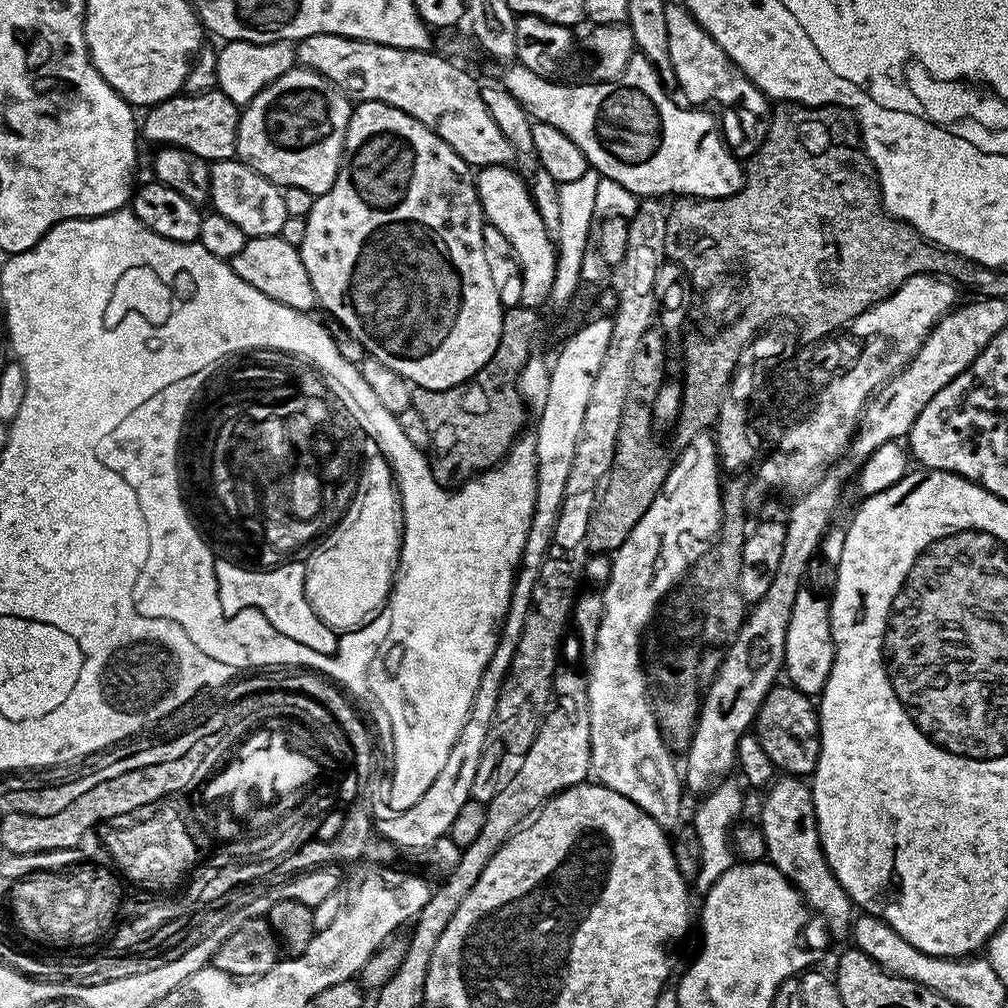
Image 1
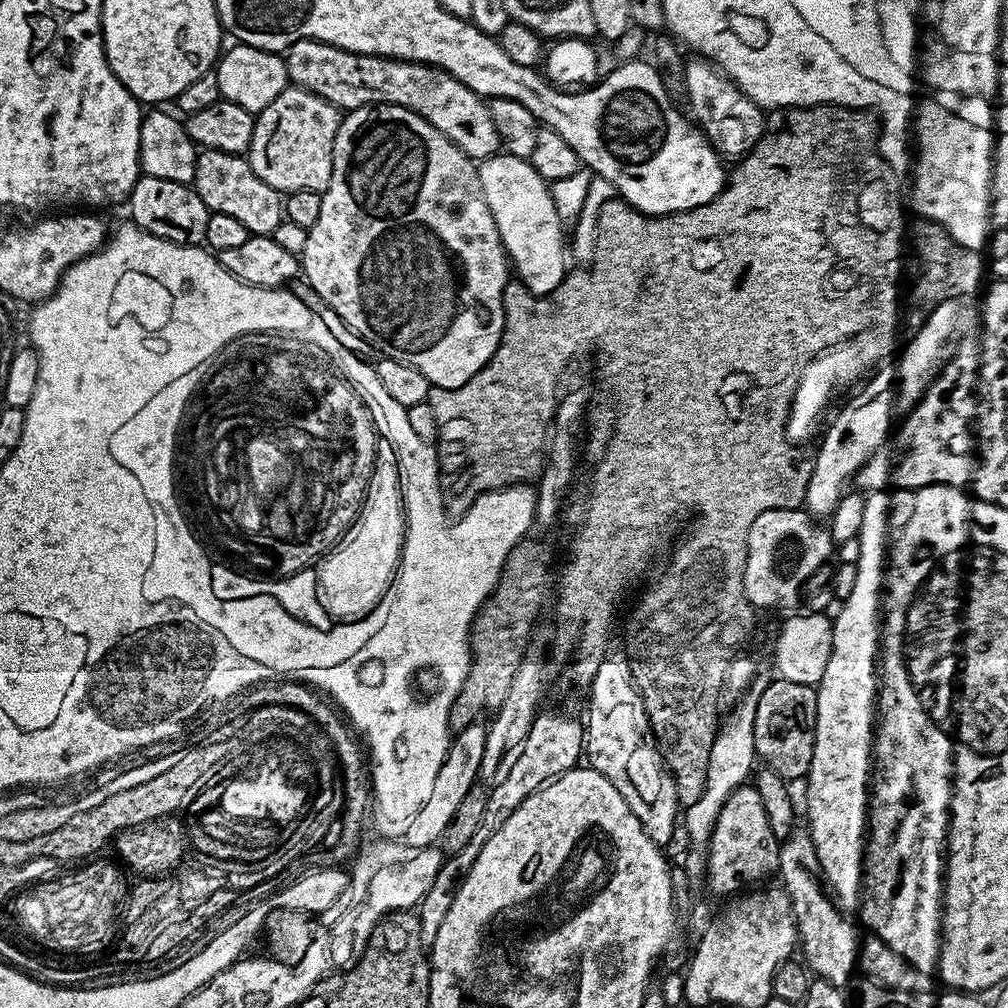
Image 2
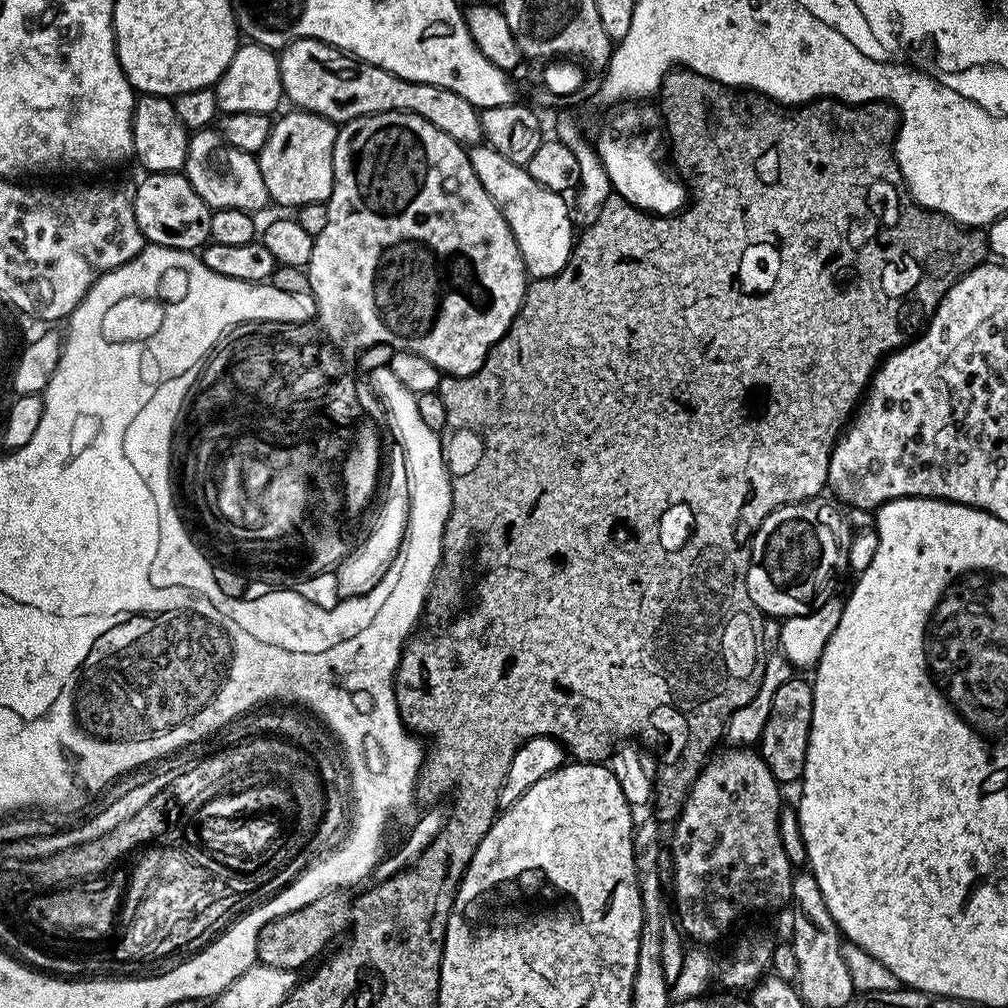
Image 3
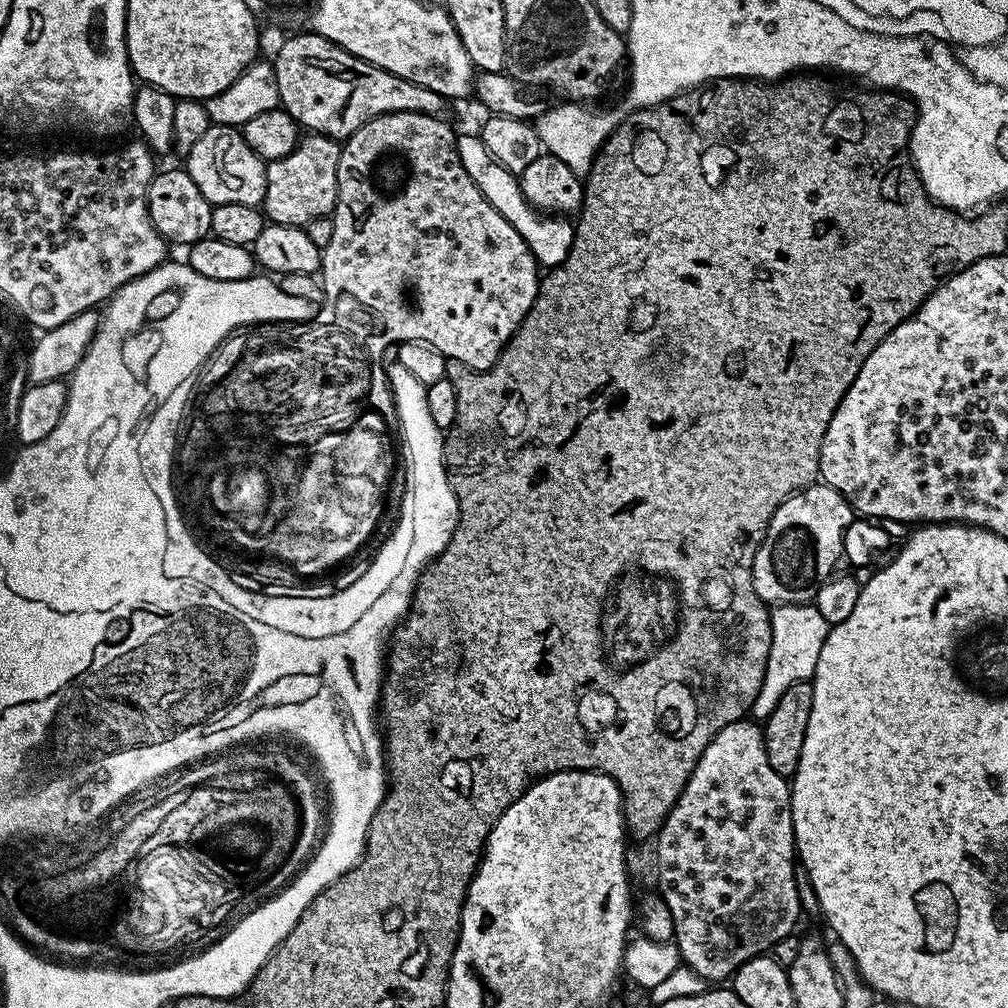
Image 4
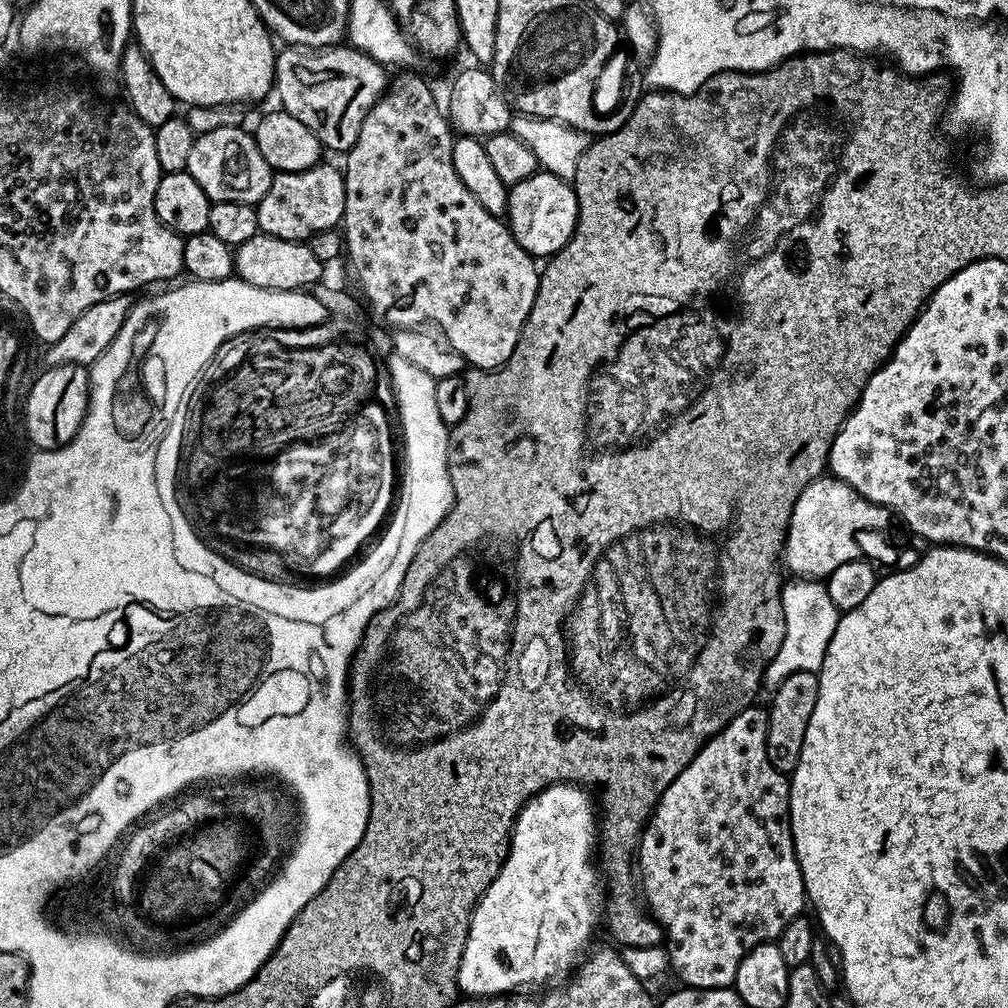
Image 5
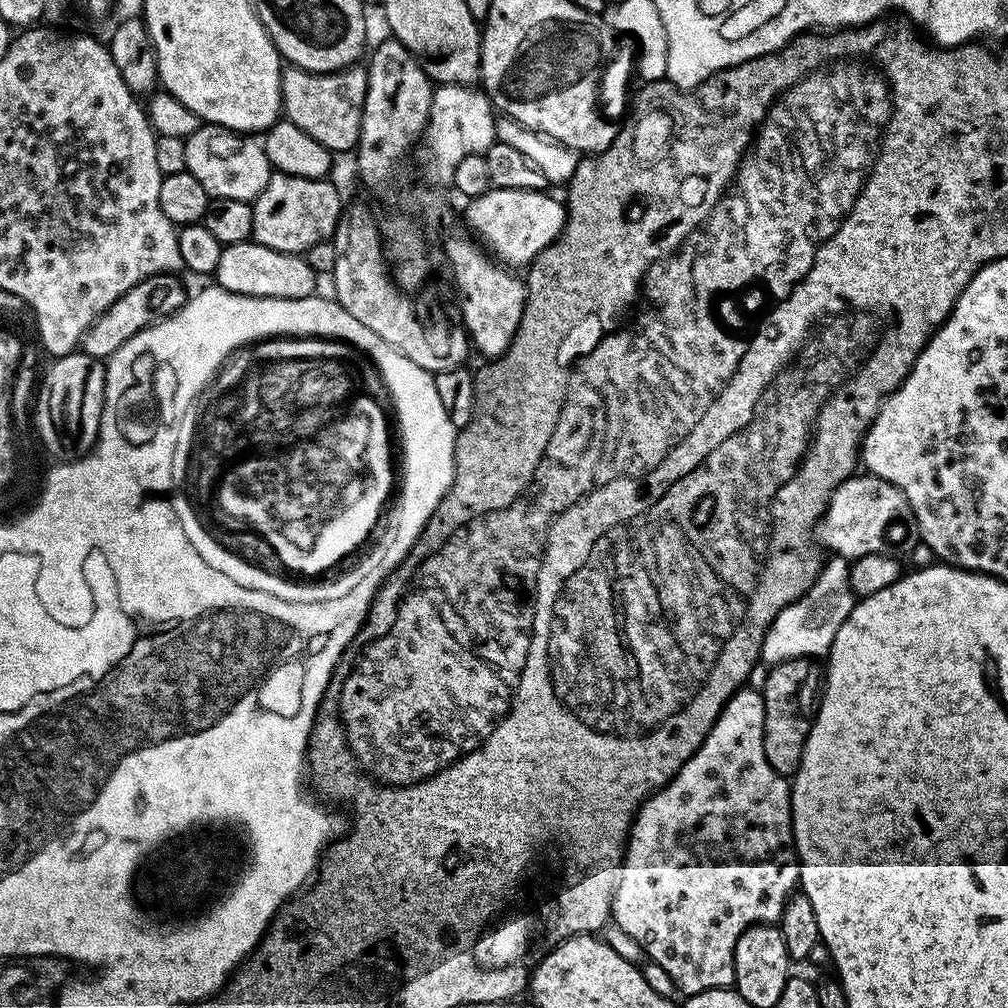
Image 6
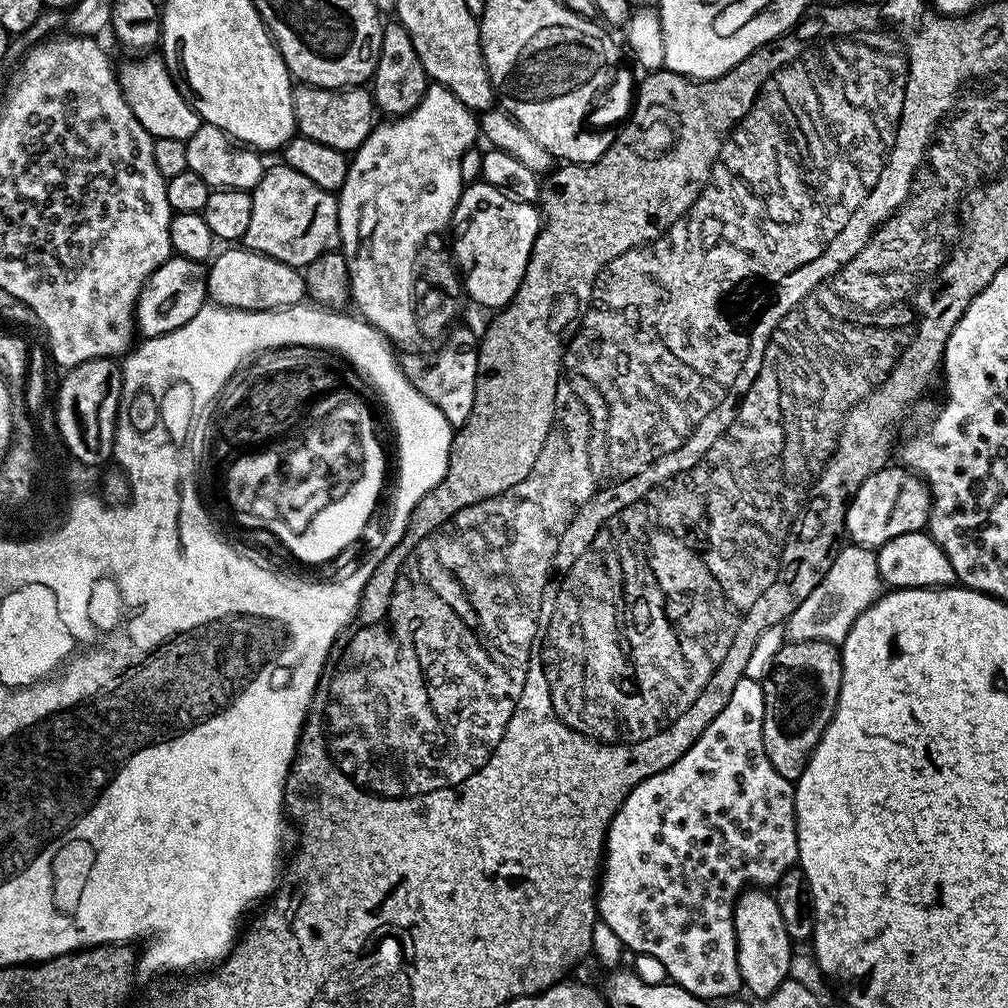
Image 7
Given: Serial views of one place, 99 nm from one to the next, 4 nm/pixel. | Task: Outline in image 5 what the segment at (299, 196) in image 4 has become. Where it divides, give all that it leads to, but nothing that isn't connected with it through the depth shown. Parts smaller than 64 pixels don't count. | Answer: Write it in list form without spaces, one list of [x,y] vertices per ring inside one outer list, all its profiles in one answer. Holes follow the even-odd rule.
[[[321,162],[301,172],[276,172],[270,182],[270,190],[255,205],[261,232],[274,238],[303,240],[328,228],[336,228],[344,218],[344,173],[327,162]]]

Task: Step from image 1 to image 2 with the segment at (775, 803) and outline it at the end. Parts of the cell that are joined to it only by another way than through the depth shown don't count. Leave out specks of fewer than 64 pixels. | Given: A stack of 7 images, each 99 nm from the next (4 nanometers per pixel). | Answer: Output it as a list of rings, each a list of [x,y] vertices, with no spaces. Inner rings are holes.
[[[797,827],[780,845],[778,877],[780,876],[781,881],[779,880],[779,883],[792,903],[798,948],[801,953],[804,951],[803,963],[819,979],[844,988],[847,980],[852,976],[852,971],[857,971],[862,940],[860,936],[856,937],[857,925],[855,923],[852,925],[847,920],[849,917],[841,911],[837,901],[826,891],[821,877],[817,875],[819,872],[818,850],[814,850],[812,837],[807,827]]]

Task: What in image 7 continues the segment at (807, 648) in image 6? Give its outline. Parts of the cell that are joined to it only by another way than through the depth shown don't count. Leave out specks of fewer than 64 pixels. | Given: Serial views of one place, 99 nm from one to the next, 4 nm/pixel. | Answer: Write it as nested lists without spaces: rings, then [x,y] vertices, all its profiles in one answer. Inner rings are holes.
[[[837,551],[833,555],[818,586],[787,617],[789,637],[793,641],[826,641],[838,646],[844,642],[858,617],[880,599],[884,583],[878,574],[877,551],[852,551],[856,552]]]

